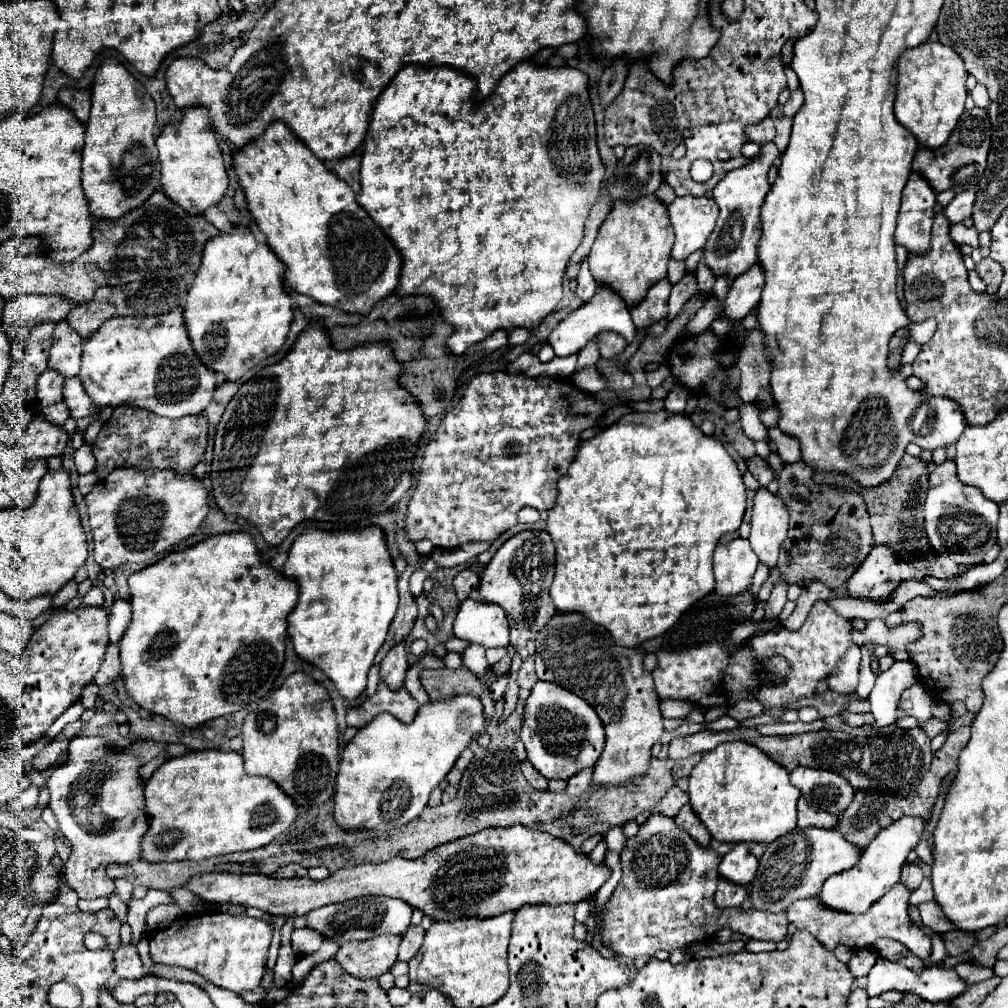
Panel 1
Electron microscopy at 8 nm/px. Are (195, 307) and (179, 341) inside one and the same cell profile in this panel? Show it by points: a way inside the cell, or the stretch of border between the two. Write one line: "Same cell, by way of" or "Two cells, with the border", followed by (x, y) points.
Two cells, with the border (182, 306), (184, 321), (197, 356), (204, 362), (204, 365), (208, 366), (208, 369), (216, 370), (220, 373)

